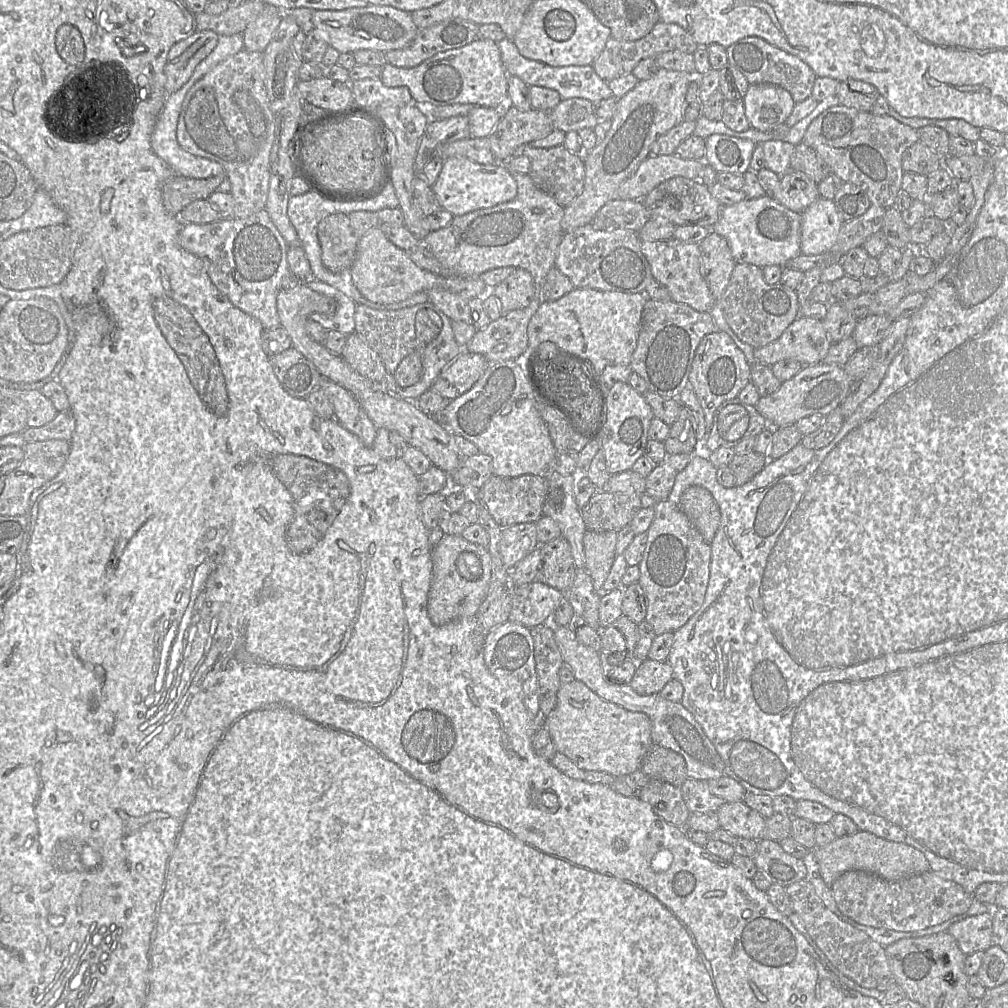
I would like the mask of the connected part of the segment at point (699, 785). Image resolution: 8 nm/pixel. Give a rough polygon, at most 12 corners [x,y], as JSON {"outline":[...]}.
{"outline":[[687,777],[680,790],[690,813],[716,812],[726,803],[707,780]]}

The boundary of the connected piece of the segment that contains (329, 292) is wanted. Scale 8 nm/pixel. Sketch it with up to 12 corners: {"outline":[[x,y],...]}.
{"outline":[[315,278],[311,290],[333,298],[334,315],[310,318],[328,331],[355,331],[356,303],[340,290]]}

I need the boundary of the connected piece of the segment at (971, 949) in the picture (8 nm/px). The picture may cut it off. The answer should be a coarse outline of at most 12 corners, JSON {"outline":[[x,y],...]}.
{"outline":[[992,911],[947,930],[965,955],[992,946]]}

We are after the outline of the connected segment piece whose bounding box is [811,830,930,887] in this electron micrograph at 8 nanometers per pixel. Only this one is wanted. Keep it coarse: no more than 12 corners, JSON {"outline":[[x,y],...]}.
{"outline":[[861,830],[814,851],[829,887],[850,870],[899,880],[930,871],[912,846]]}

